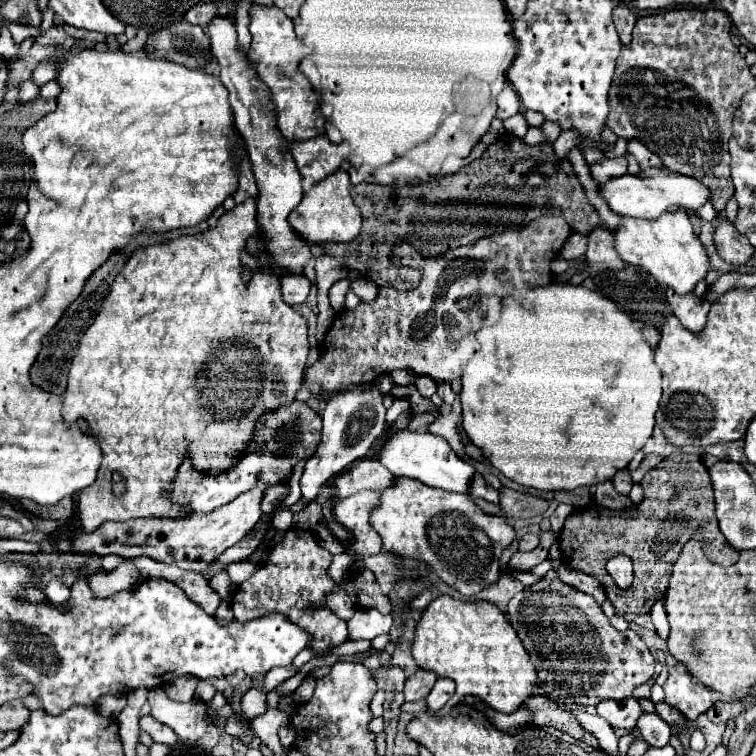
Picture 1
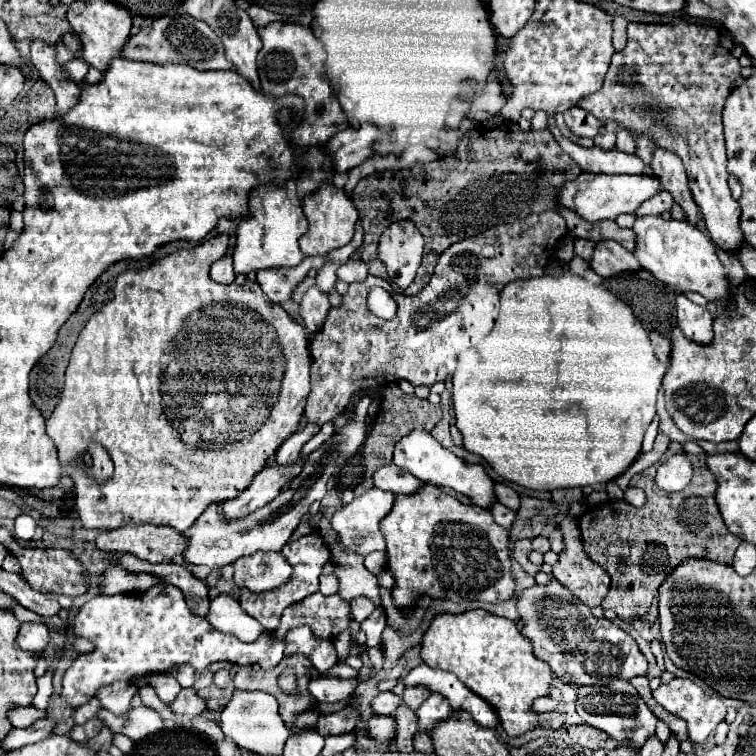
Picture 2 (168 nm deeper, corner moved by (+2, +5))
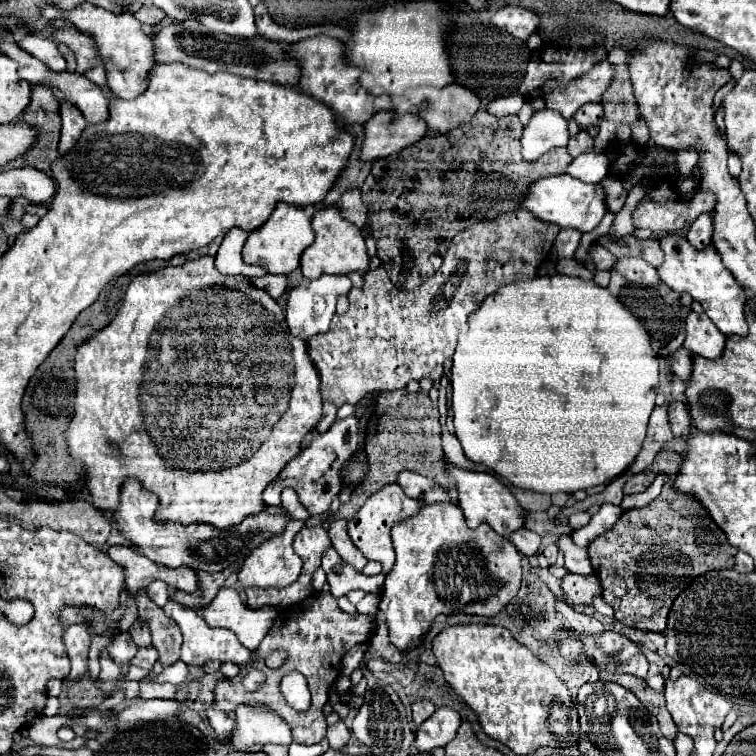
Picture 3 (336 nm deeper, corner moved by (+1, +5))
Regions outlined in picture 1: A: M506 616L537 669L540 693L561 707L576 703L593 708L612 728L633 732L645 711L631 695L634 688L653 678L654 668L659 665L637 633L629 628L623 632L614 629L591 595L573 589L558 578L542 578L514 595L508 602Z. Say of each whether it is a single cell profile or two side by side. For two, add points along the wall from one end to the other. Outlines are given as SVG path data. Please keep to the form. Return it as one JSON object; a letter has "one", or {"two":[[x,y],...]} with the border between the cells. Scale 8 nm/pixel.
{"A":{"two":[[630,697],[603,698],[593,708]]}}

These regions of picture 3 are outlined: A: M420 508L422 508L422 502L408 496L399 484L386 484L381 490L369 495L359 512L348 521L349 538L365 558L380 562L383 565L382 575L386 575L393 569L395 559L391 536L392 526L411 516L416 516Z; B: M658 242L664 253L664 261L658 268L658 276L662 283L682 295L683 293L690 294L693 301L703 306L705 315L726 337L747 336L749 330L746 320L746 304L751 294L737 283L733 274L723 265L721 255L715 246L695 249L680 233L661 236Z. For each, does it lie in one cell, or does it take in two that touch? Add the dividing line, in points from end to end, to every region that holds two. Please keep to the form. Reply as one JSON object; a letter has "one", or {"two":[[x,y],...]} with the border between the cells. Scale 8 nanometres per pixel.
{"A":"one","B":"one"}

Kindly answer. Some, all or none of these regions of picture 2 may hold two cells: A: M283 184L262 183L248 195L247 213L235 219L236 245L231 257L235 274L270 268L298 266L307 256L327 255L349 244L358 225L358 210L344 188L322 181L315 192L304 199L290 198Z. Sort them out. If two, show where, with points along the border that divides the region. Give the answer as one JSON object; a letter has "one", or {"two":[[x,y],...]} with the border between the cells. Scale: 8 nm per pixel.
{"A":{"two":[[301,199],[301,210],[308,225],[297,242],[299,249],[306,256]]}}

